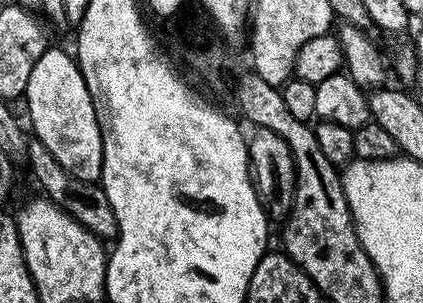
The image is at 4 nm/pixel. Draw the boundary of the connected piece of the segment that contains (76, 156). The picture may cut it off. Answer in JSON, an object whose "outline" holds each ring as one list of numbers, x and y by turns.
{"outline":[[48,47,47,52,37,58,33,74,29,74,26,100,34,139,41,141,69,174,82,180,98,181,103,174,103,139,76,57,70,51]]}

